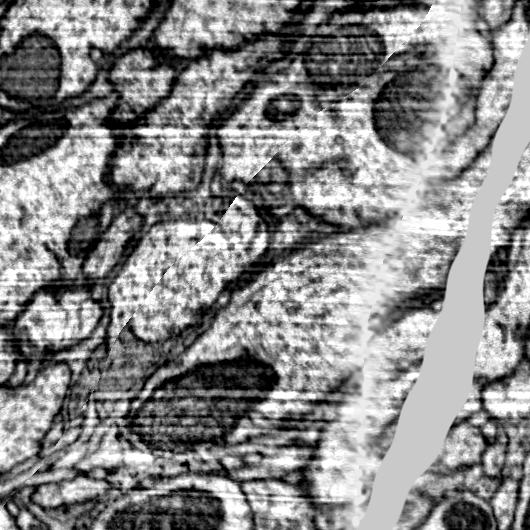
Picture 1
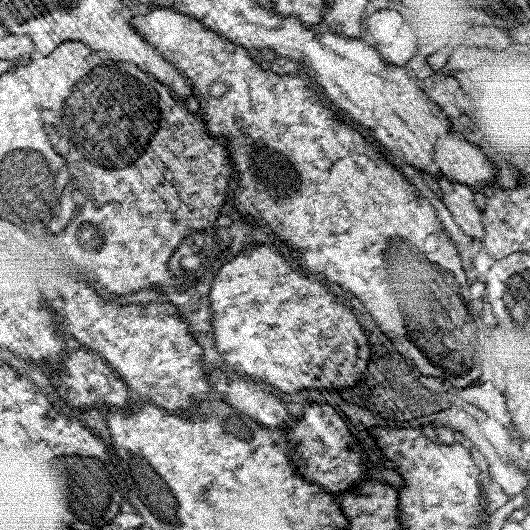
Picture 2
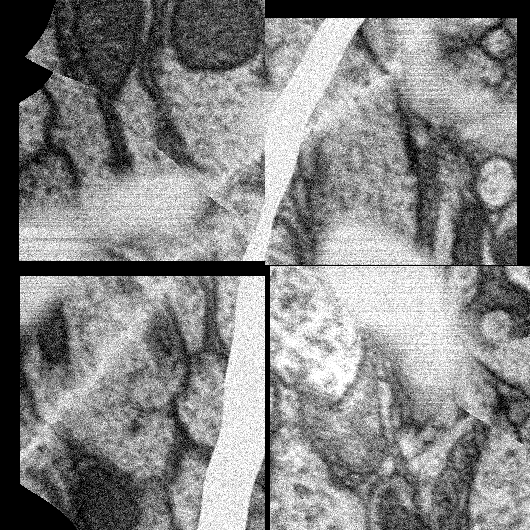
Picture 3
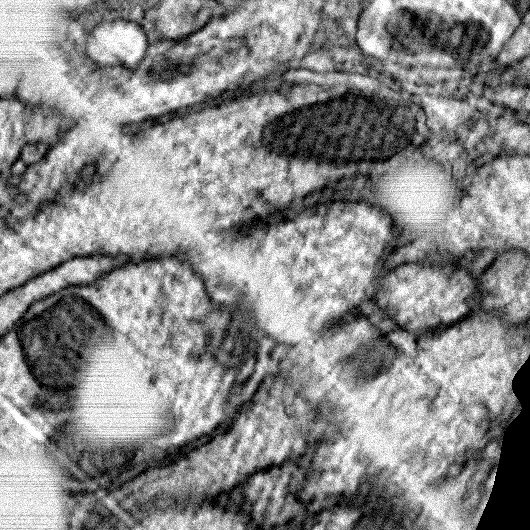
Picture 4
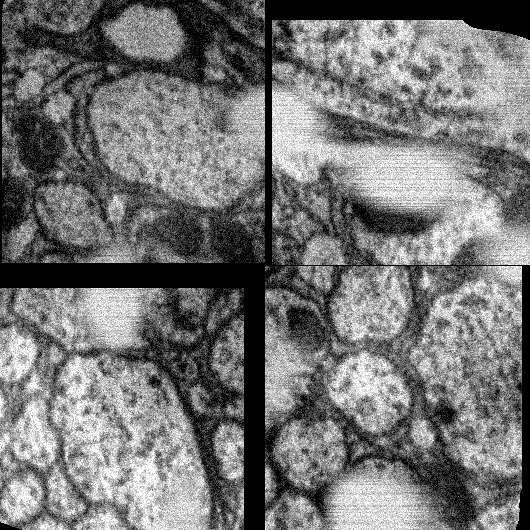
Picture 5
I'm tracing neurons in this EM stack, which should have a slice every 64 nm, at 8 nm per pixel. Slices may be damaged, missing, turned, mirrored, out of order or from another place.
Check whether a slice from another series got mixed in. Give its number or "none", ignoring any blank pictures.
5

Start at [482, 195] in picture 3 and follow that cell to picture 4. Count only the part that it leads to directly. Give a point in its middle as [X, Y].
[122, 43]

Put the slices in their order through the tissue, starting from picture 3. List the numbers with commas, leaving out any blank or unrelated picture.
3, 4, 1, 2

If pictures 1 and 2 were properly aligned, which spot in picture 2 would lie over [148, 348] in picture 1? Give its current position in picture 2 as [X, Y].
[373, 354]

